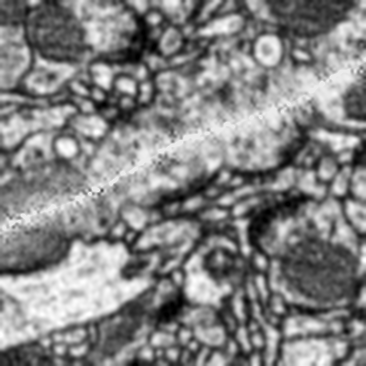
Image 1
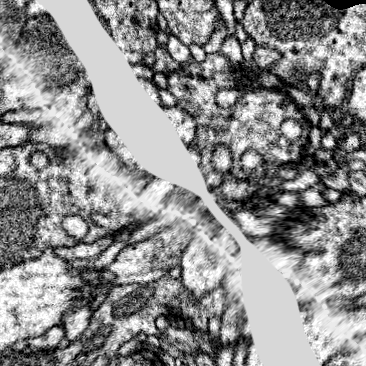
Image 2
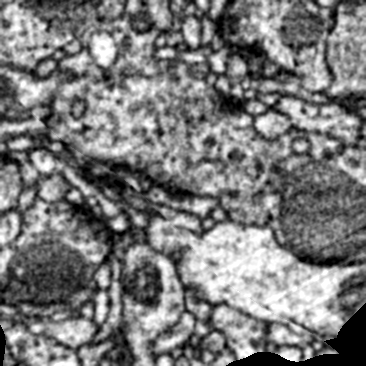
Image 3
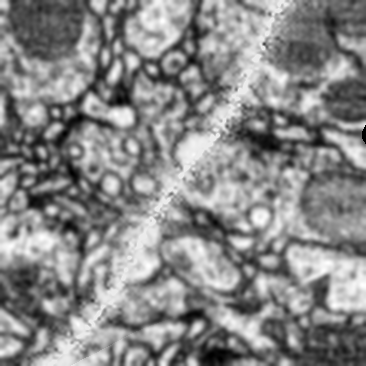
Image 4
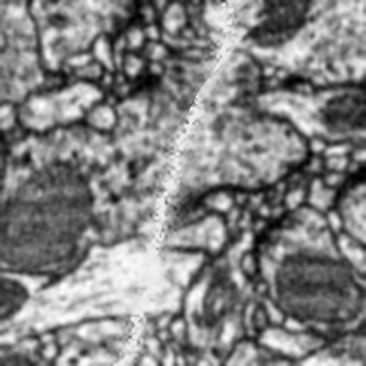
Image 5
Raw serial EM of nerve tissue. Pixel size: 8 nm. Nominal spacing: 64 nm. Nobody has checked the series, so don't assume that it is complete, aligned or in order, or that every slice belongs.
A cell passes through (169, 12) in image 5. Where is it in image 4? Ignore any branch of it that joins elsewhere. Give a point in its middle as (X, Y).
(171, 66)

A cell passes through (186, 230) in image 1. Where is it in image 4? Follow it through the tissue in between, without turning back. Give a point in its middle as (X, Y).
(201, 263)

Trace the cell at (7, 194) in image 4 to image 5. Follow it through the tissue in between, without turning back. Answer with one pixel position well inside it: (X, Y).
(349, 249)

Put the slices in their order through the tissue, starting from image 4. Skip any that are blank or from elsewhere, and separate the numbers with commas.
4, 2, 1, 3, 5

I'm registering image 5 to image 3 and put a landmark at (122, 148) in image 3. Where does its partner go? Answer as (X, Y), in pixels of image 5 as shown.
(225, 170)

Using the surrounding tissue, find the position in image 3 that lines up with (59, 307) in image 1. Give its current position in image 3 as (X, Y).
(287, 294)

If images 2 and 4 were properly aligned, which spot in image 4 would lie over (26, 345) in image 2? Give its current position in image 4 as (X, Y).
(343, 321)

